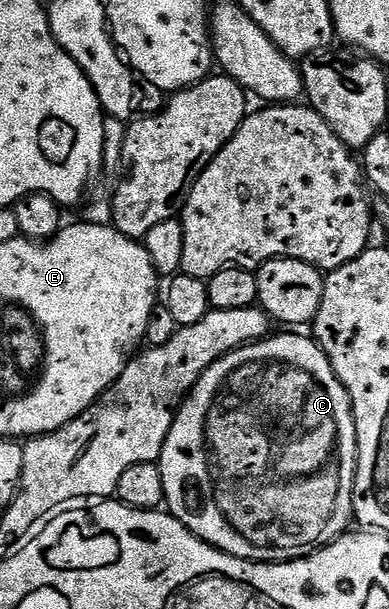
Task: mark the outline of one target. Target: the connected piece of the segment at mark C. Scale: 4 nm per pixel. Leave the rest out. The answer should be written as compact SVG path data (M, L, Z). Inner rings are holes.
M285 330L282 332L285 332L282 336L270 334L263 340L255 340L252 344L245 344L243 347L235 349L234 352L228 352L223 358L216 360L213 365L197 379L195 386L190 390L189 395L186 396L184 404L181 405L179 415L173 419L173 425L165 439L165 445L161 451L161 459L159 461L161 473L163 474L165 504L171 515L173 515L176 520L181 521L193 535L198 536L200 540L207 541L211 547L217 548L220 552L226 552L227 554L238 556L244 560L256 560L258 562L284 562L300 557L310 550L316 550L331 543L332 540L336 540L338 536L342 535L342 533L350 527L351 521L353 520L353 479L355 478L355 470L357 469L357 435L355 434L355 418L353 417L353 407L349 401L349 395L343 386L343 382L339 382L339 378L327 358L327 354L317 345L312 335L305 334L305 336L296 336L296 334L293 333L296 331L293 330Z

